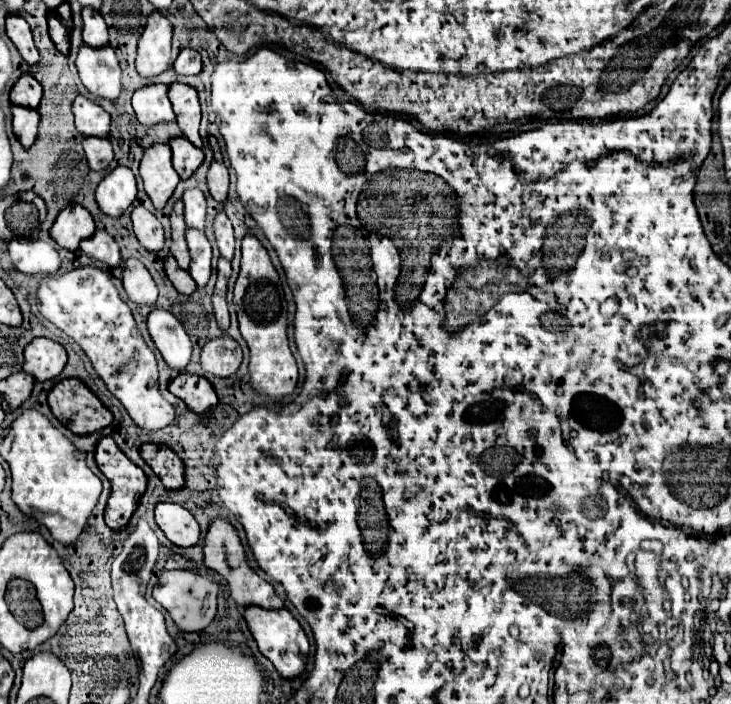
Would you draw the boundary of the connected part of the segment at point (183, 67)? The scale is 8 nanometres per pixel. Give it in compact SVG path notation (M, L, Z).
M185 48L179 52L173 68L175 68L175 74L179 74L179 76L197 76L203 68L201 54L193 48Z

